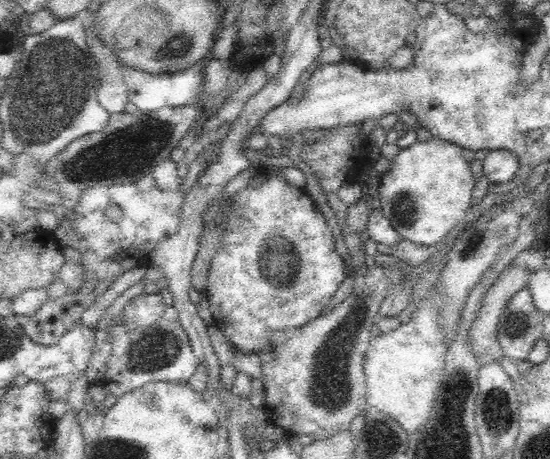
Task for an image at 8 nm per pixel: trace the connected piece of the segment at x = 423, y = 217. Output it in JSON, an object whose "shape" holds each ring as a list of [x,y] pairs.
{"shape":[[[432,139],[432,141],[416,141],[414,145],[402,149],[396,159],[392,159],[390,169],[380,175],[380,211],[384,217],[392,223],[396,233],[400,233],[402,239],[412,241],[414,245],[440,245],[442,239],[448,237],[448,233],[458,225],[466,221],[466,215],[472,207],[472,193],[474,193],[474,175],[472,165],[462,157],[462,149],[456,145],[450,145],[448,141]]]}

